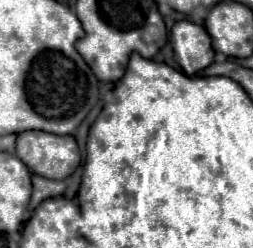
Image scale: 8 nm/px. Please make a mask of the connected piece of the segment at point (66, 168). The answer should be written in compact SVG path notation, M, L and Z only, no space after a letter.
M24 131L16 141L16 155L32 173L48 179L64 179L80 165L80 151L72 135Z

